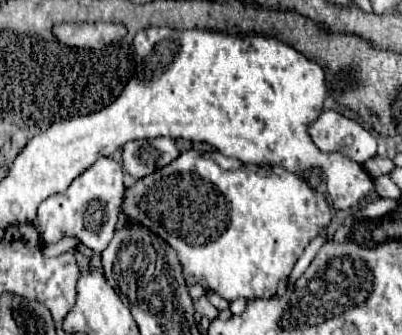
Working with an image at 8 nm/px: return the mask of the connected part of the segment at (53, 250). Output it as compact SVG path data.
M67 237L63 238L56 244L44 246L42 248L42 252L43 254L45 254L46 257L53 257L68 252L69 250L75 248L78 243L79 240L77 240L77 238Z

